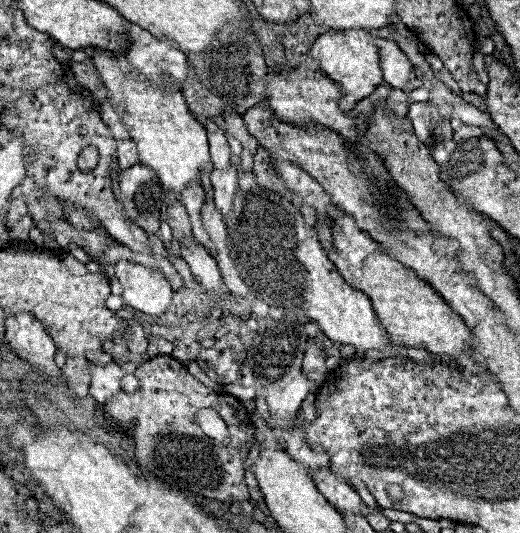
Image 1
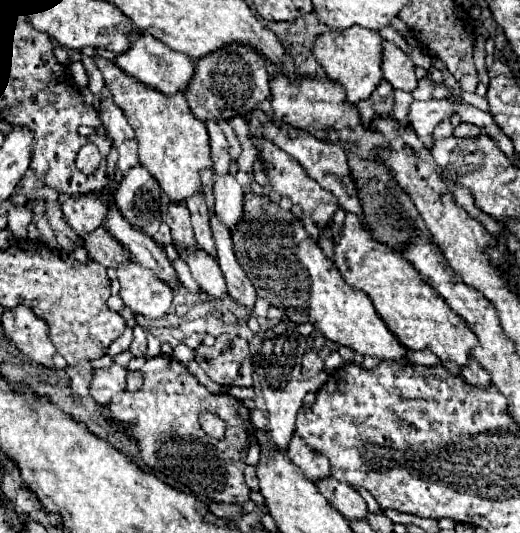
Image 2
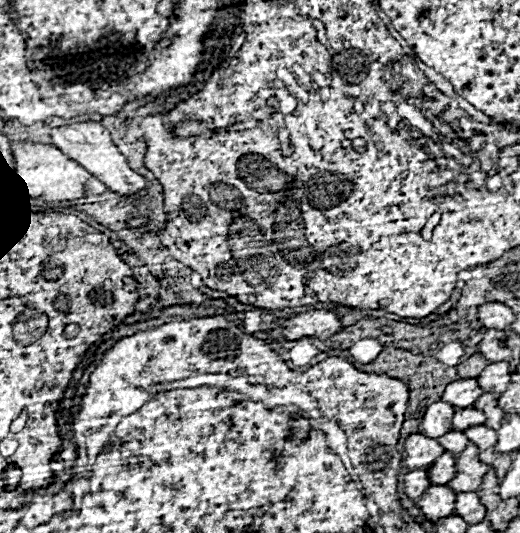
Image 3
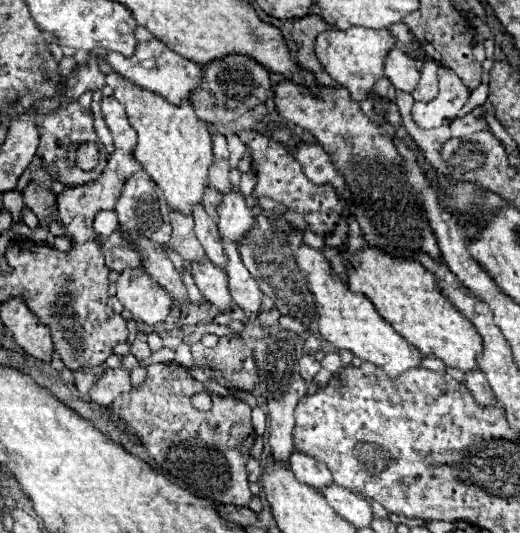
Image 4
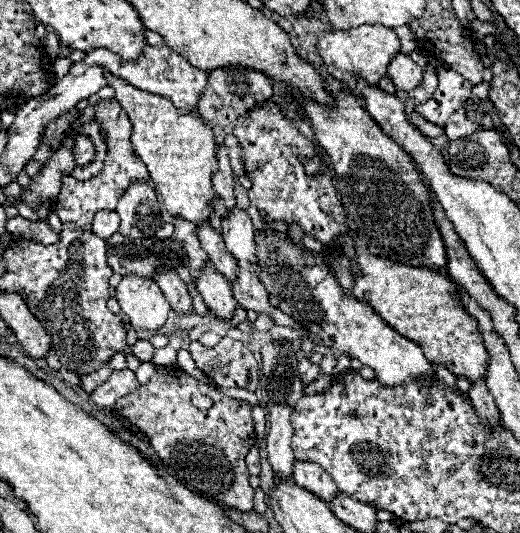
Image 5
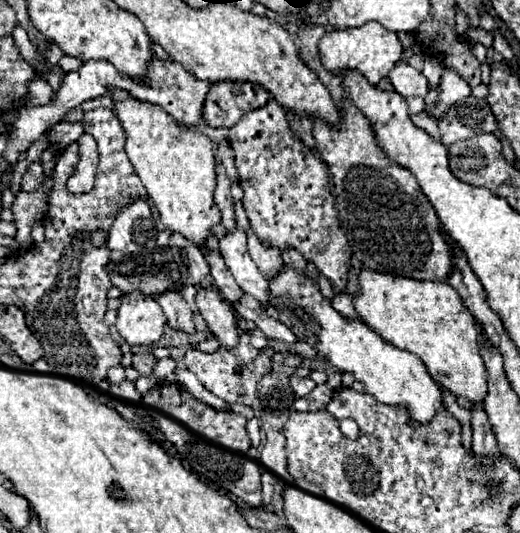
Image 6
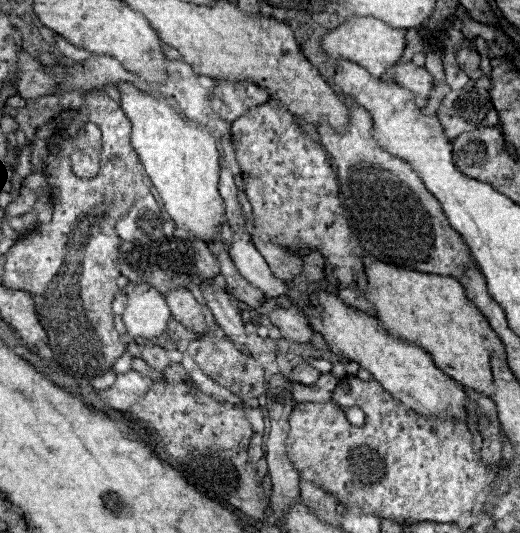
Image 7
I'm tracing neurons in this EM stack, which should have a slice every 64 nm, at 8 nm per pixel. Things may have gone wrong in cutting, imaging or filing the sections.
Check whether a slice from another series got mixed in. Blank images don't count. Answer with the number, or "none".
3

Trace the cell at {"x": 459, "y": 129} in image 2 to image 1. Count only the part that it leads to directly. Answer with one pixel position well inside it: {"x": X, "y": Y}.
{"x": 466, "y": 132}

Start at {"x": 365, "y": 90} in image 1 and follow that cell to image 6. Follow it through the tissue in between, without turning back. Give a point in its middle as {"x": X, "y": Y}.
{"x": 372, "y": 50}

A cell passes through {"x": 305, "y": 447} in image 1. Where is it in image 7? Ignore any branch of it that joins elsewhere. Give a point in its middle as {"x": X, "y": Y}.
{"x": 313, "y": 497}

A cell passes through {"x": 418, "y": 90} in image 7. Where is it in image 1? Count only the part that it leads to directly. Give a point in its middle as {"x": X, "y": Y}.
{"x": 397, "y": 69}

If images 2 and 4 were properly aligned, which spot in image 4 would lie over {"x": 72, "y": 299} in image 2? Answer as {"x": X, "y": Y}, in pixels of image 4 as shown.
{"x": 72, "y": 299}

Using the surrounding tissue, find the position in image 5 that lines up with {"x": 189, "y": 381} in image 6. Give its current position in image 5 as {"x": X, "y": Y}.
{"x": 194, "y": 370}

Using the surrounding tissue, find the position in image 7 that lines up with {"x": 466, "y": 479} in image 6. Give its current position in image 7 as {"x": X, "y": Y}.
{"x": 473, "y": 462}

